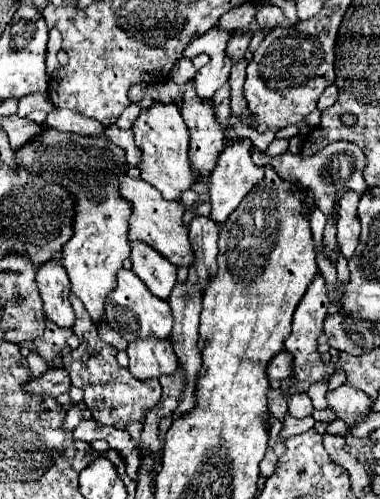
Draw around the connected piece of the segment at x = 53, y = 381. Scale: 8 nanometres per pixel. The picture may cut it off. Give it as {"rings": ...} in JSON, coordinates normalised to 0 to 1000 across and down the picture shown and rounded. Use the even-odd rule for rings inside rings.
{"rings":[[[147,735],[147,739],[126,739],[111,756],[84,760],[79,768],[63,772],[68,784],[89,788],[89,792],[132,792],[132,796],[153,796],[158,788],[174,788],[184,780],[184,752],[168,735]]]}

